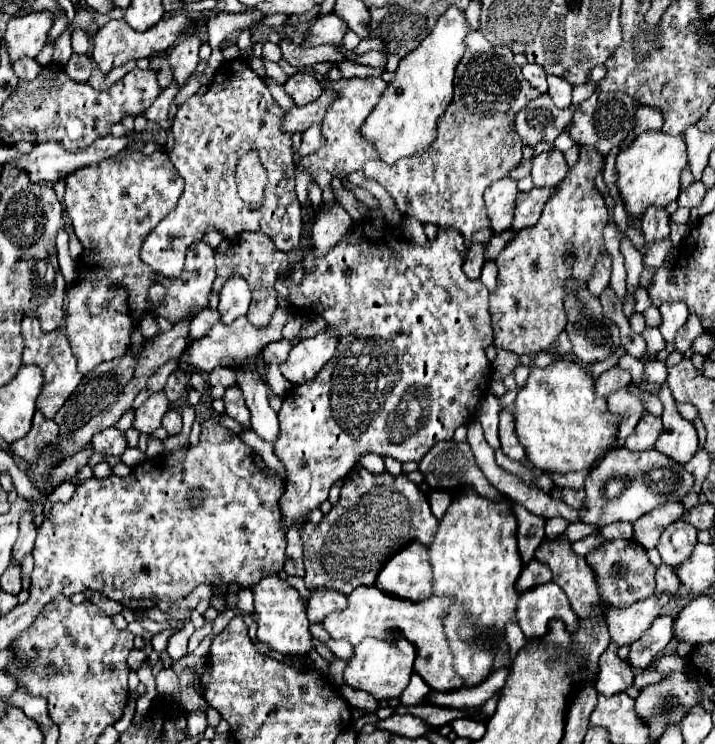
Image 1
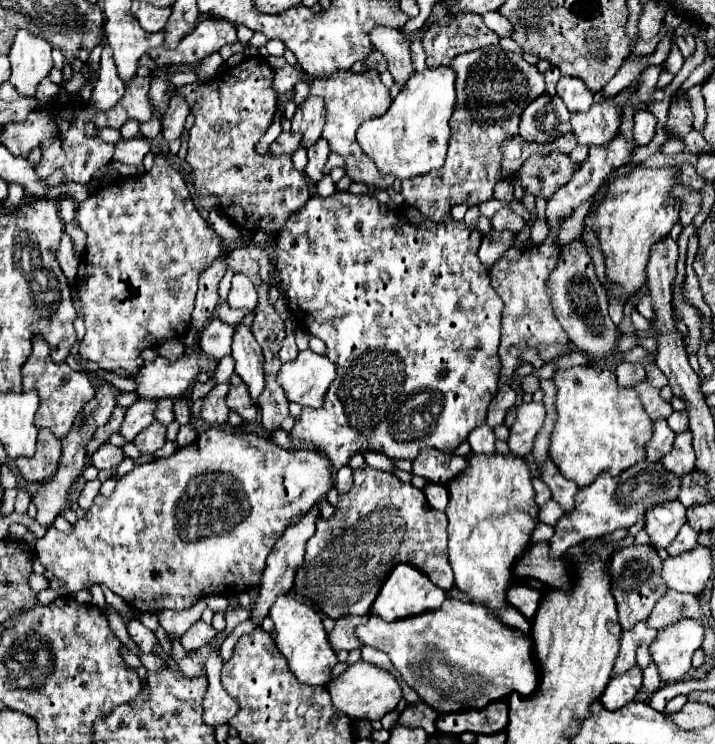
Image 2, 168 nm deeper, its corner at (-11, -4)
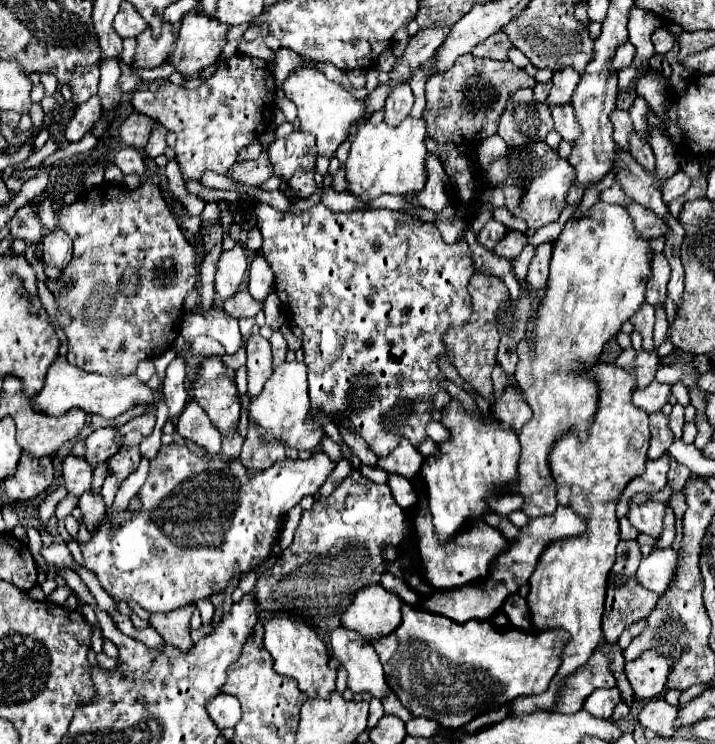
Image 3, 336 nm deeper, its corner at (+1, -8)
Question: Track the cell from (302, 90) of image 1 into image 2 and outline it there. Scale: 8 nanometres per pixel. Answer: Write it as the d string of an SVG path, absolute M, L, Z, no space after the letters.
M308 96L306 102L296 110L292 118L292 132L302 134L302 148L310 148L322 134L324 128L324 100Z

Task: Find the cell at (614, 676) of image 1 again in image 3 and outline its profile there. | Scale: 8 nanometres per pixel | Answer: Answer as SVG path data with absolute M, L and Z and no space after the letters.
M618 686L614 688L602 688L592 692L586 702L584 702L584 710L590 712L596 718L610 718L614 712L614 706L620 702L620 690Z

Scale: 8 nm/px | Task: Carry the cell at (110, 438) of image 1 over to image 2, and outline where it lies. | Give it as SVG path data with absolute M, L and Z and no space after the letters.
M102 444L92 456L90 456L90 464L96 470L112 470L114 466L118 466L124 458L124 452L112 444Z

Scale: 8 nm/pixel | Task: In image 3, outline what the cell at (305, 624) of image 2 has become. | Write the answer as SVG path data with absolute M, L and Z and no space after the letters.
M272 616L264 622L264 648L274 658L274 670L282 676L294 678L298 688L306 692L310 698L328 698L328 694L336 688L336 670L328 668L328 650L326 644L320 640L314 628L306 626L304 622L286 618L286 616Z

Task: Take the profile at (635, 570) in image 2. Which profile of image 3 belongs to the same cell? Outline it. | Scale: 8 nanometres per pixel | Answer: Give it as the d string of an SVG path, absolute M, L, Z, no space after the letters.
M628 540L628 542L620 542L616 546L616 562L610 570L608 576L608 590L606 590L606 606L604 606L604 618L602 618L602 632L604 632L604 640L618 640L622 630L628 628L632 622L638 622L642 618L646 618L656 602L658 602L658 594L652 590L646 590L644 586L640 586L640 582L636 580L636 568L642 560L640 554L640 546L636 540Z

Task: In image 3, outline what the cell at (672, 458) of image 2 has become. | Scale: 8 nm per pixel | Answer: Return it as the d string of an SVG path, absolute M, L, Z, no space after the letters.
M670 454L666 456L660 456L658 460L648 460L646 462L646 470L644 474L636 476L630 480L630 484L624 488L622 492L622 500L620 504L616 506L616 516L618 519L628 514L628 500L638 494L638 492L658 492L660 488L666 486L666 474L668 474L668 468L670 468Z

